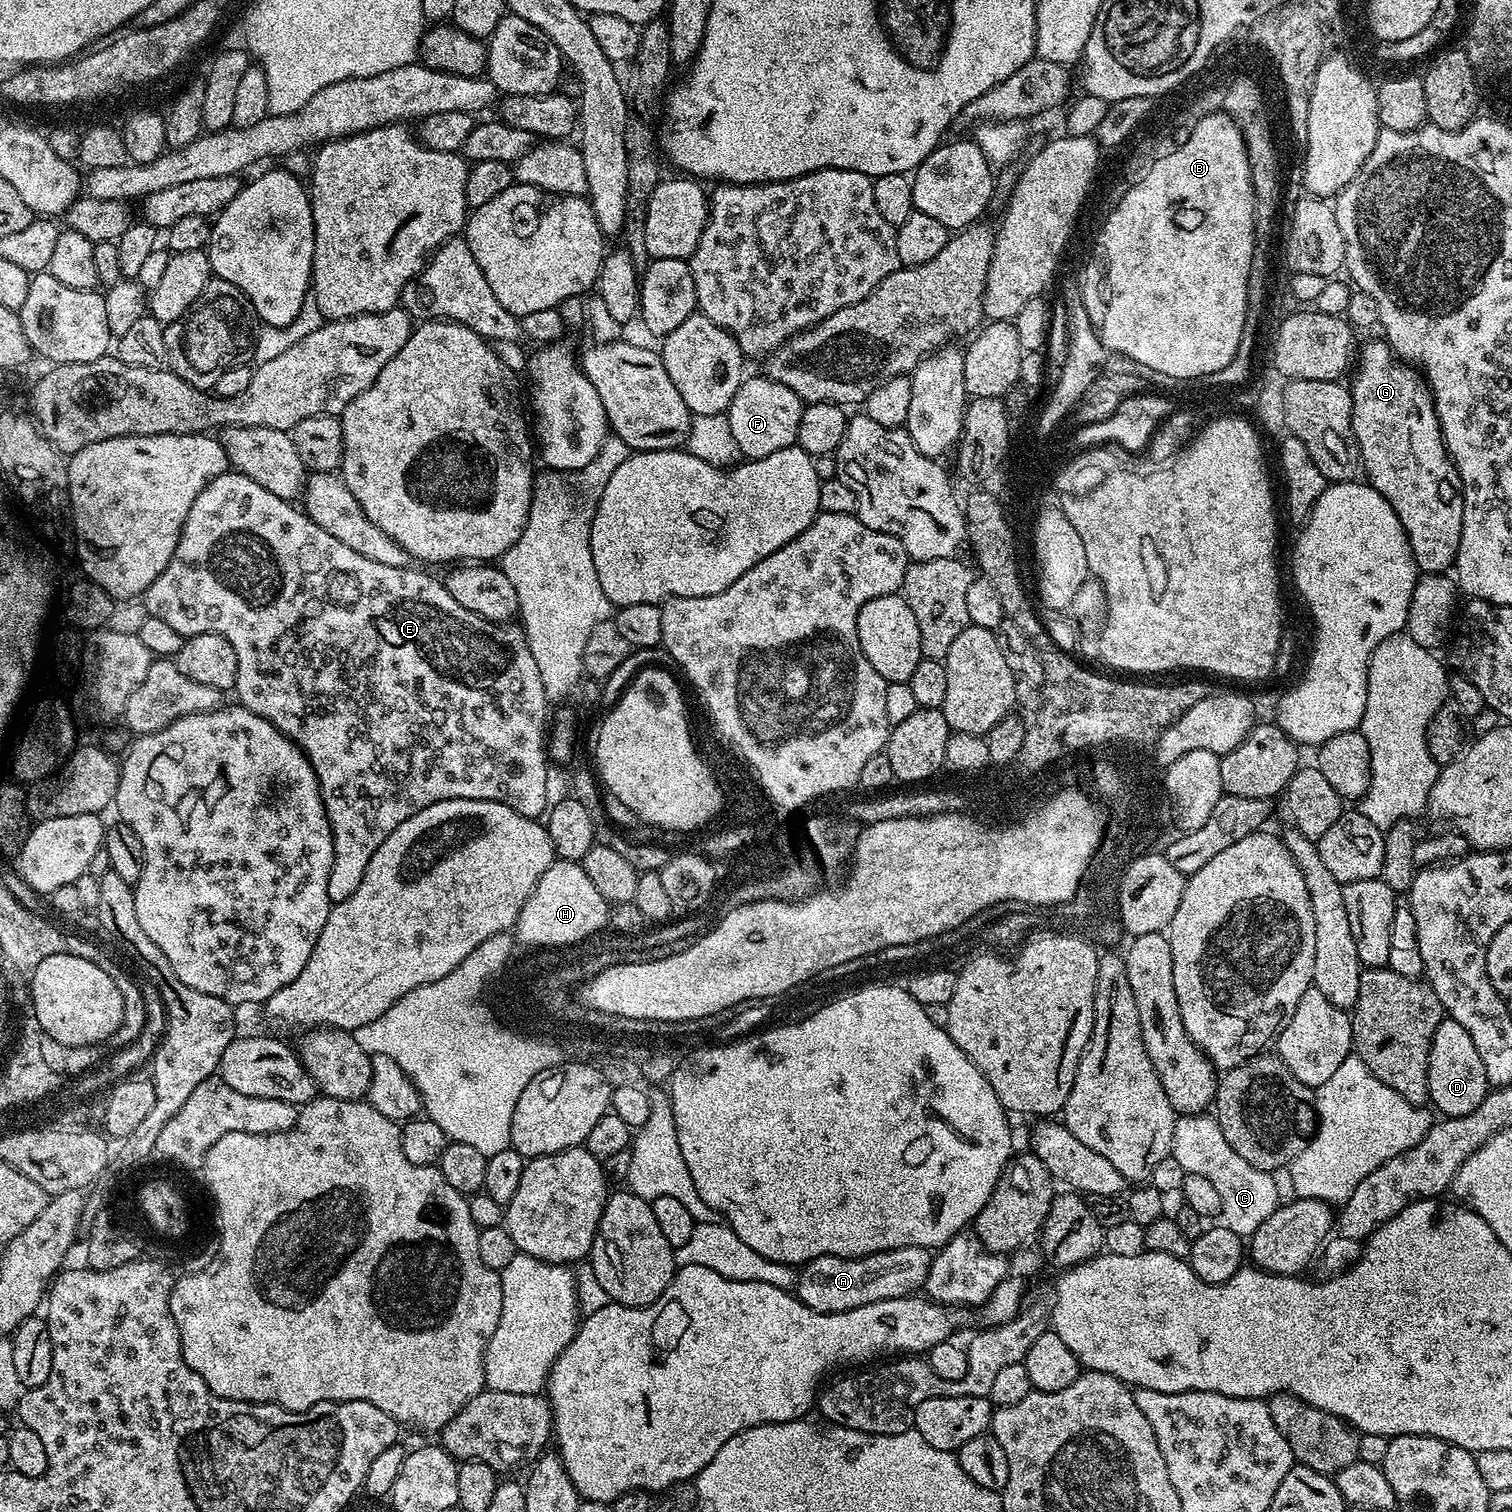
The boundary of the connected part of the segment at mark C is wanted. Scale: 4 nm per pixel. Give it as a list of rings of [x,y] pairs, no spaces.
[[[1181,1115],[1174,1126],[1170,1155],[1176,1159],[1178,1166],[1182,1166],[1185,1174],[1202,1174],[1202,1178],[1208,1179],[1217,1188],[1222,1198],[1220,1216],[1223,1227],[1234,1230],[1234,1234],[1241,1238],[1251,1237],[1282,1203],[1278,1189],[1274,1187],[1272,1173],[1250,1166],[1246,1158],[1234,1154],[1234,1146],[1226,1142],[1226,1134],[1222,1134],[1215,1115]]]

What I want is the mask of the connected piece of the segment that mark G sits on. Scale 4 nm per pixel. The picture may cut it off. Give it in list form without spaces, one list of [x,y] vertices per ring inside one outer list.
[[[1387,339],[1368,340],[1360,348],[1360,361],[1356,364],[1356,377],[1350,383],[1352,394],[1352,435],[1355,451],[1358,453],[1358,464],[1364,467],[1367,483],[1372,485],[1390,506],[1394,506],[1394,514],[1398,514],[1398,522],[1406,530],[1406,538],[1410,542],[1412,556],[1416,560],[1417,569],[1421,573],[1447,573],[1450,566],[1456,563],[1456,551],[1458,542],[1462,538],[1462,510],[1464,509],[1464,495],[1460,489],[1460,475],[1454,466],[1447,448],[1444,447],[1444,438],[1440,435],[1440,420],[1436,417],[1436,405],[1432,403],[1432,390],[1428,386],[1427,380],[1411,363],[1399,359],[1395,352],[1392,351],[1392,345]]]

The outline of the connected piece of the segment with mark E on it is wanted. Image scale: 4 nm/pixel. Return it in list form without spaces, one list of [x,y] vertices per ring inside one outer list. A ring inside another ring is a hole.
[[[229,470],[215,476],[194,502],[175,556],[150,589],[151,595],[156,595],[155,611],[184,637],[198,634],[222,634],[226,637],[238,654],[238,678],[234,692],[240,695],[239,703],[271,720],[279,732],[286,733],[307,754],[320,780],[324,809],[332,824],[334,862],[328,893],[333,904],[346,902],[346,898],[358,890],[358,882],[362,882],[362,874],[366,874],[366,866],[374,850],[378,850],[378,846],[382,846],[382,842],[386,842],[386,838],[390,838],[390,834],[406,822],[406,818],[426,810],[426,806],[434,806],[434,802],[502,802],[518,810],[518,814],[533,818],[543,817],[549,809],[546,804],[546,776],[550,756],[546,751],[544,723],[548,720],[550,701],[542,686],[542,674],[538,674],[538,665],[534,663],[536,656],[530,654],[529,637],[524,637],[520,628],[501,626],[474,614],[474,610],[466,610],[466,606],[450,598],[439,579],[435,580],[415,567],[384,566],[382,562],[362,558],[362,554],[338,542],[334,534],[326,534],[326,530],[322,530],[322,526],[312,521],[295,503],[278,498],[278,494],[270,494],[270,490],[266,490],[266,486],[258,486],[254,478]]]

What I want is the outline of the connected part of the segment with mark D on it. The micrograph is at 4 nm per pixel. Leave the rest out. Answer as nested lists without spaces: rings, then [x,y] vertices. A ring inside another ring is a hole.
[[[1450,1018],[1444,1019],[1432,1039],[1430,1046],[1430,1066],[1428,1067],[1428,1099],[1431,1107],[1441,1117],[1465,1116],[1487,1098],[1490,1085],[1486,1078],[1486,1070],[1482,1067],[1482,1058],[1478,1058],[1478,1050],[1474,1050],[1474,1042],[1458,1022]]]

